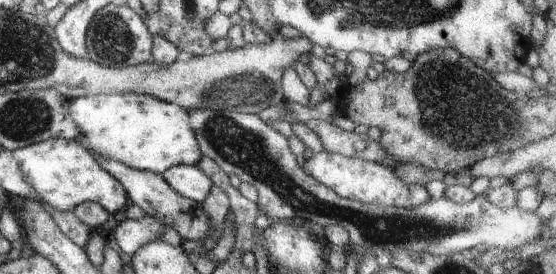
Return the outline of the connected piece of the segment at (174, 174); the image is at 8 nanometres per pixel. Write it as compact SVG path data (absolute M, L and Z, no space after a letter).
M197 165L172 166L161 176L172 190L194 202L204 202L214 187L212 180Z

